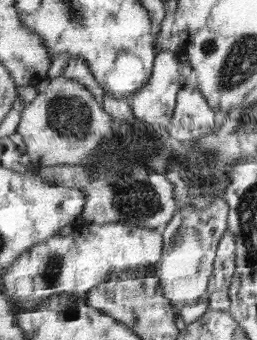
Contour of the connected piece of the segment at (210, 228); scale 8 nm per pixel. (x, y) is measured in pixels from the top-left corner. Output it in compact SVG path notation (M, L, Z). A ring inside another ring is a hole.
M220 195L204 211L198 211L193 205L187 205L186 209L179 207L176 215L166 225L162 257L152 269L158 273L165 297L172 301L177 312L196 307L200 297L207 293L218 243L228 232L229 211L229 202Z

